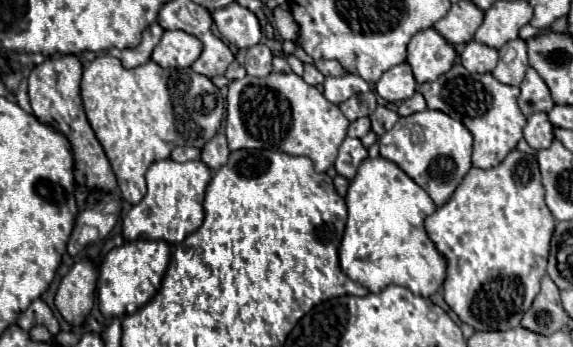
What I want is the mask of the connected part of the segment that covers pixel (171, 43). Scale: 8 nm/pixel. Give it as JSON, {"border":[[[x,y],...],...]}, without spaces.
{"border":[[[166,30],[152,60],[162,68],[188,68],[202,54],[202,42],[184,30]]]}

